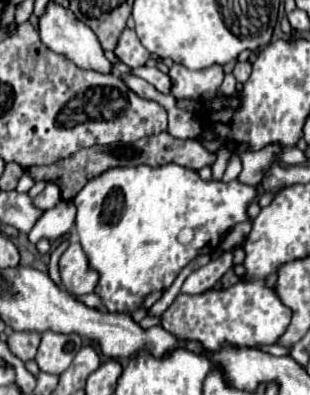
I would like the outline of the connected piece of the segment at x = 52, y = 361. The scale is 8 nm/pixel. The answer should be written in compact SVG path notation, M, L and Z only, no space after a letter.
M44 332L42 344L36 354L36 364L42 372L62 374L78 350L82 348L82 336L78 334L60 334L60 332Z

